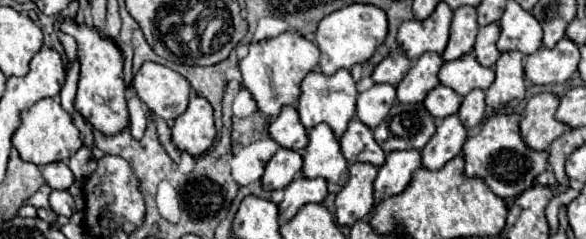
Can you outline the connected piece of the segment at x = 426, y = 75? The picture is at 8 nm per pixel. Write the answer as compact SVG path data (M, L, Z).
M424 53L416 59L408 75L398 83L398 101L400 103L420 103L424 101L426 93L434 89L438 81L438 71L442 69L444 61L438 53Z

